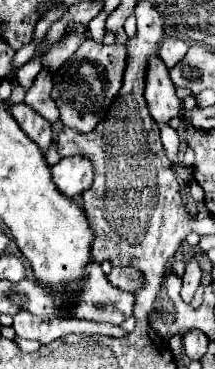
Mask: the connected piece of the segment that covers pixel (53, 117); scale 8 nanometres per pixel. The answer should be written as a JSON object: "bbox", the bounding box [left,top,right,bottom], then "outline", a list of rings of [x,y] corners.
{"bbox":[24,72,60,124],"outline":[[[40,72],[32,88],[26,92],[24,102],[30,108],[34,108],[42,118],[46,118],[50,124],[56,124],[60,120],[60,114],[58,114],[56,102],[50,98],[50,90],[52,90],[52,76],[46,72]]]}

